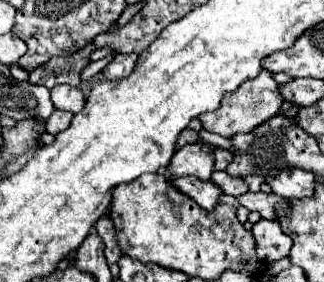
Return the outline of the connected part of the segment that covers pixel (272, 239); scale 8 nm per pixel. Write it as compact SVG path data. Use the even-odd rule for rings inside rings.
M260 219L252 227L252 235L256 241L256 257L266 265L286 257L292 247L292 239L280 229L278 221Z

